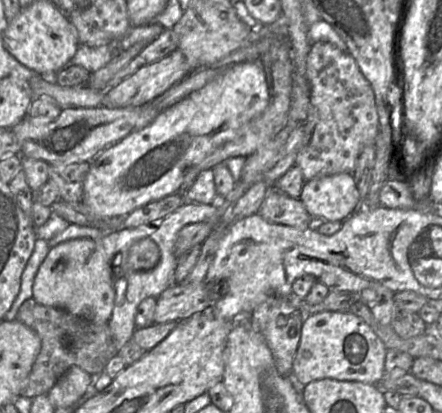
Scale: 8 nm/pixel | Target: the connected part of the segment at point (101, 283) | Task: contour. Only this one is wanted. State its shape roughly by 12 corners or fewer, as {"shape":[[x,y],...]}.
{"shape":[[101,240],[51,248],[32,298],[93,324],[114,308]]}

